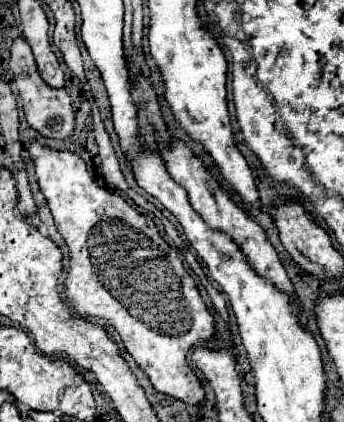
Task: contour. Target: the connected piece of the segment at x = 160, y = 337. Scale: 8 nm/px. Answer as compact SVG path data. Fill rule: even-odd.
M30 143L28 151L36 165L38 185L48 201L56 229L62 233L70 249L70 271L64 281L68 305L80 317L100 317L108 321L122 337L126 351L150 377L156 391L190 405L204 403L206 391L186 357L192 347L198 347L214 337L216 321L200 297L196 281L184 269L178 251L160 237L150 217L144 217L140 211L130 207L120 195L102 189L76 153L54 151L42 147L40 143Z

